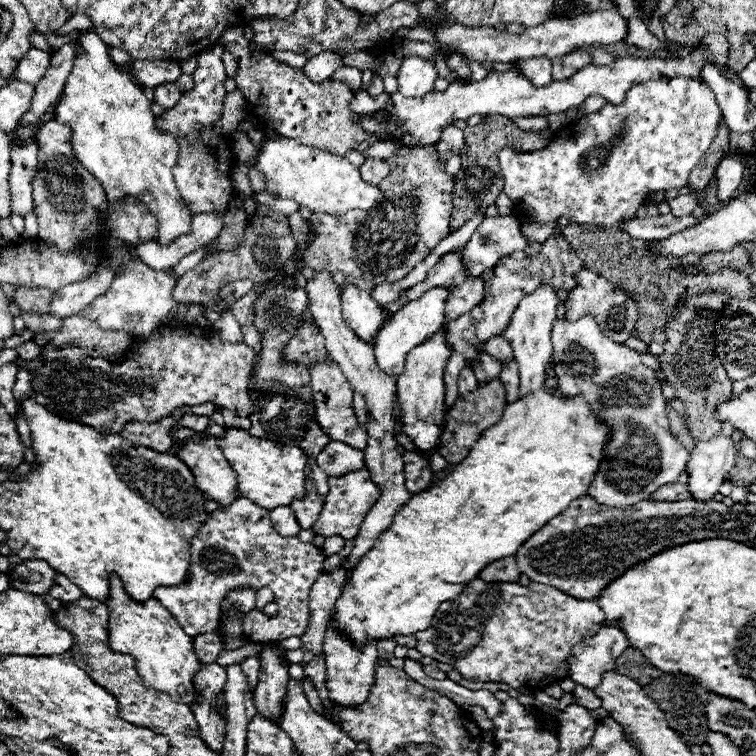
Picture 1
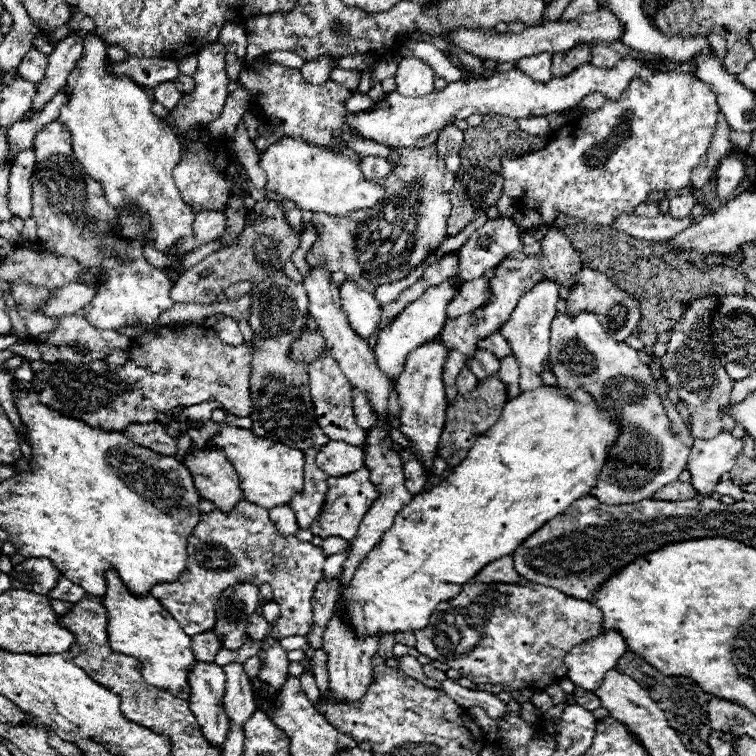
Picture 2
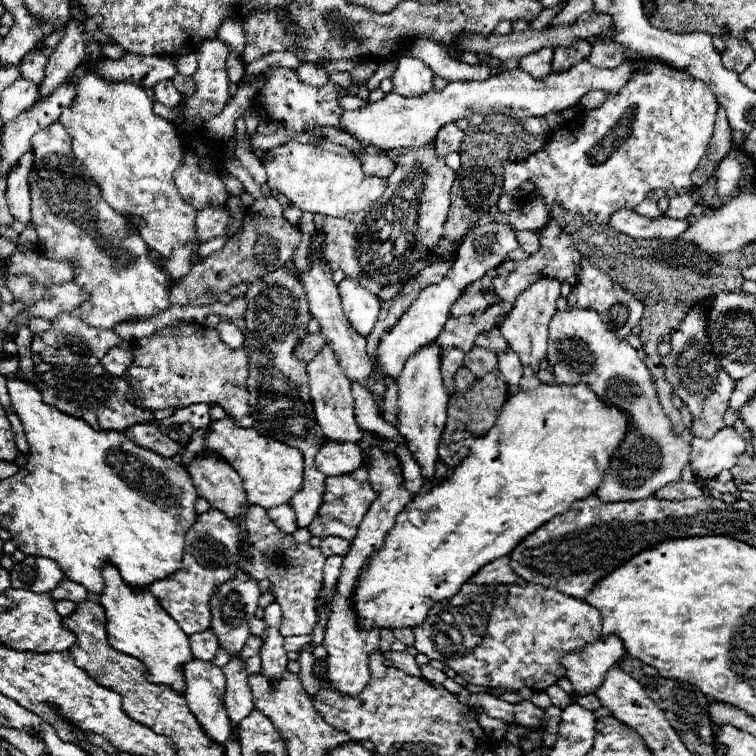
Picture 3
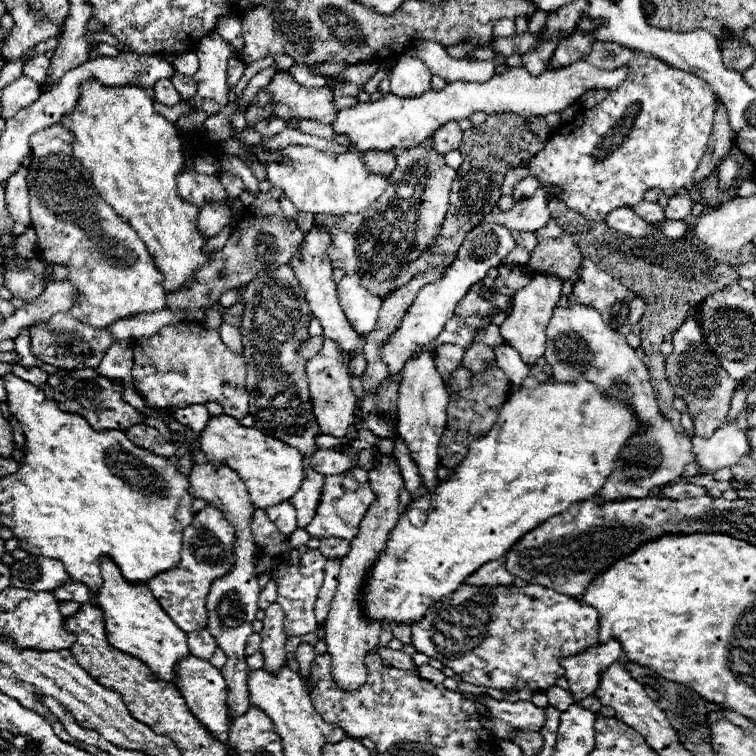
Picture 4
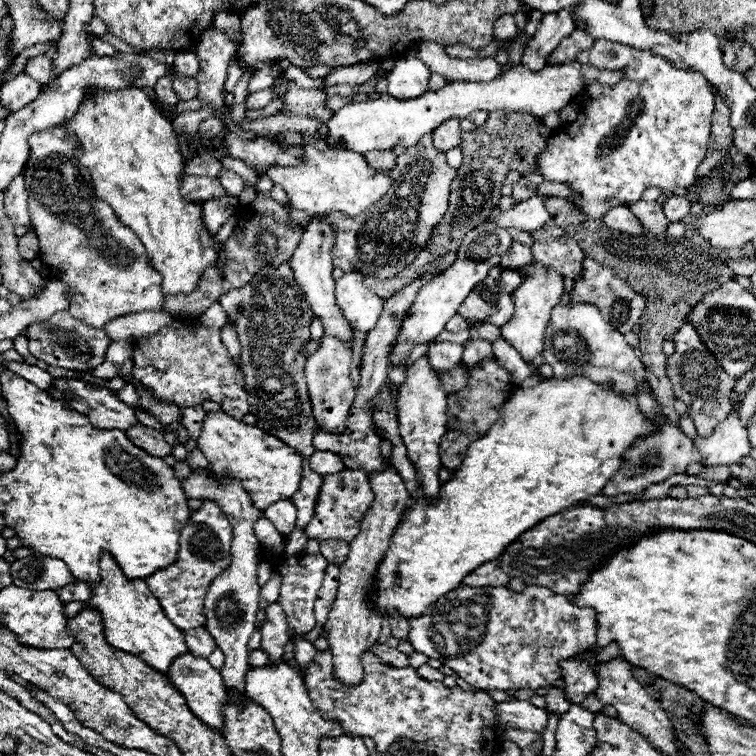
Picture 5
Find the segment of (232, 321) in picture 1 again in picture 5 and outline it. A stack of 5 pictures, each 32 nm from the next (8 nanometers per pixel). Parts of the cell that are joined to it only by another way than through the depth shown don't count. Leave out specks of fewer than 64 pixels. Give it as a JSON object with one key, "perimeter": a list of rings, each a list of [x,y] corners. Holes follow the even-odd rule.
{"perimeter":[[[226,324],[226,326],[220,330],[220,338],[222,338],[224,348],[228,348],[228,354],[232,356],[232,360],[238,360],[238,358],[240,358],[240,342],[238,342],[238,336],[236,336],[234,326]]]}

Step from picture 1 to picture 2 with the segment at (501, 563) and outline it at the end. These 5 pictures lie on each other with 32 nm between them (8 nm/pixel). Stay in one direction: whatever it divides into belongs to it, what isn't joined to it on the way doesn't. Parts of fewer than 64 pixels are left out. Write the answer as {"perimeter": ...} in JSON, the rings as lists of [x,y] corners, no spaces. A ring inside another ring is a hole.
{"perimeter":[[[504,556],[500,560],[494,560],[490,564],[486,564],[476,576],[474,580],[480,580],[480,582],[504,582],[504,584],[512,584],[512,582],[518,582],[518,574],[514,570],[514,564],[512,564],[512,556]]]}

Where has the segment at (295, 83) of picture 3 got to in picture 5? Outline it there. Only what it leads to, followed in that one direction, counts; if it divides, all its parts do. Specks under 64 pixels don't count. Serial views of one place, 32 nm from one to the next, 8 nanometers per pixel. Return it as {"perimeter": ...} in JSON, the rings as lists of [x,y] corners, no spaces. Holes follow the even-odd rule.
{"perimeter":[[[282,84],[280,86],[280,96],[284,96],[286,104],[282,112],[292,112],[292,114],[302,114],[308,118],[316,118],[320,122],[326,122],[334,112],[324,110],[324,100],[326,94],[320,90],[304,90],[296,88],[294,84]]]}

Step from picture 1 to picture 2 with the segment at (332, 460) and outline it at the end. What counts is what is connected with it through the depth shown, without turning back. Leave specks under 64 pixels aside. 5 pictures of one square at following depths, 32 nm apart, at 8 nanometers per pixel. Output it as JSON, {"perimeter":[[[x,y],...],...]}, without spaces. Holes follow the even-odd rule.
{"perimeter":[[[330,440],[316,456],[316,466],[328,476],[344,476],[364,466],[364,450],[346,442]]]}

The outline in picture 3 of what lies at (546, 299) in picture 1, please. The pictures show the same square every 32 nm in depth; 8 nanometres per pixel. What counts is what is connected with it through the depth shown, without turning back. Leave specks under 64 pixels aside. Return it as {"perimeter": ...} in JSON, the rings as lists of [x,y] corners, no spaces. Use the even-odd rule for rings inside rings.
{"perimeter":[[[542,278],[536,280],[534,284],[530,284],[518,298],[516,304],[512,308],[512,312],[506,316],[506,320],[500,324],[500,334],[504,336],[504,340],[508,342],[508,346],[512,350],[518,352],[520,362],[524,364],[524,378],[520,382],[522,390],[532,390],[540,386],[540,380],[534,376],[534,372],[538,370],[538,364],[542,358],[546,358],[546,350],[548,350],[548,324],[550,318],[556,312],[556,300],[560,298],[560,282],[556,282],[554,278]]]}

